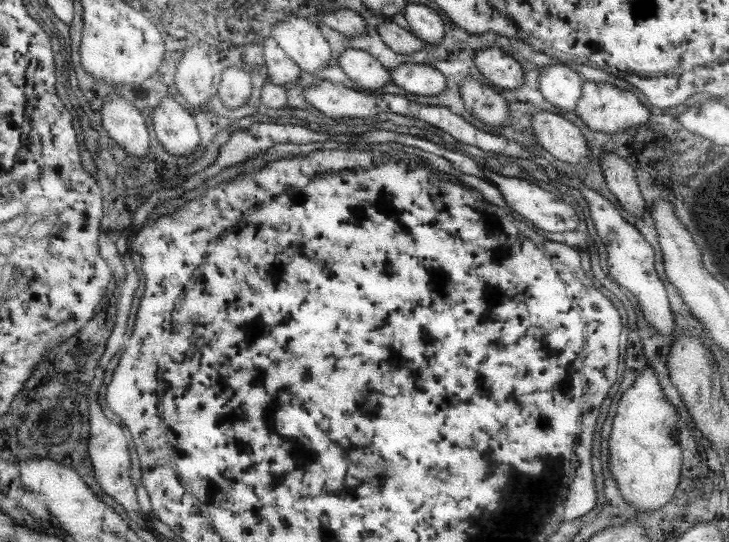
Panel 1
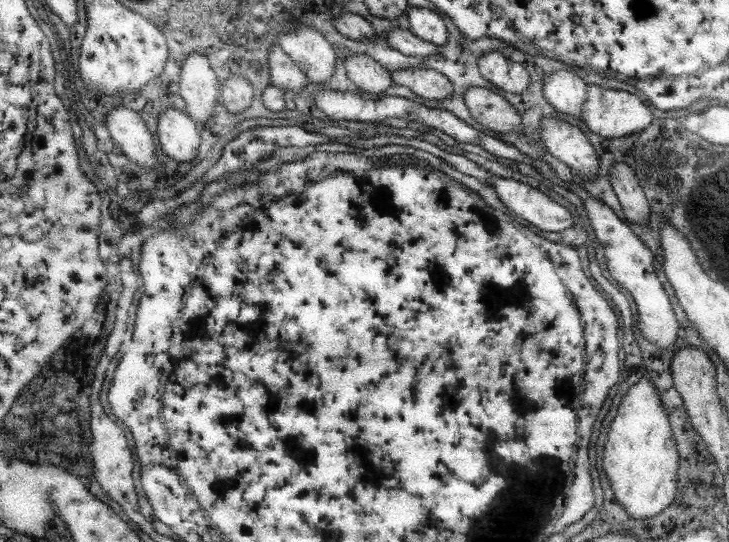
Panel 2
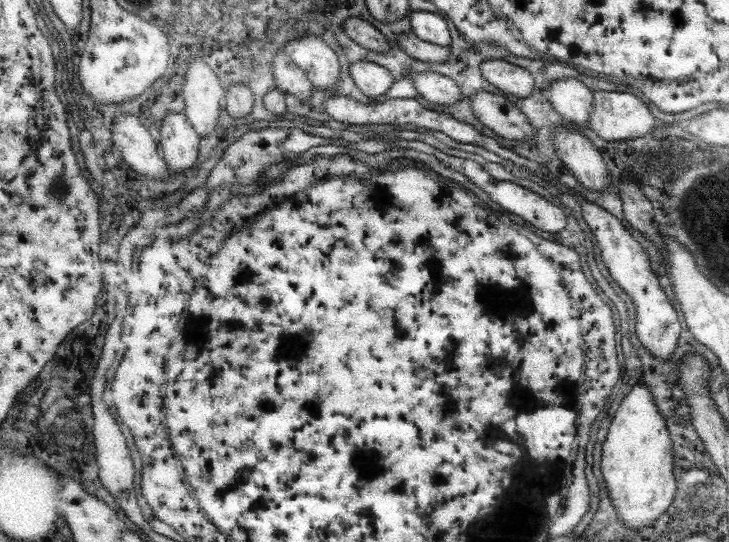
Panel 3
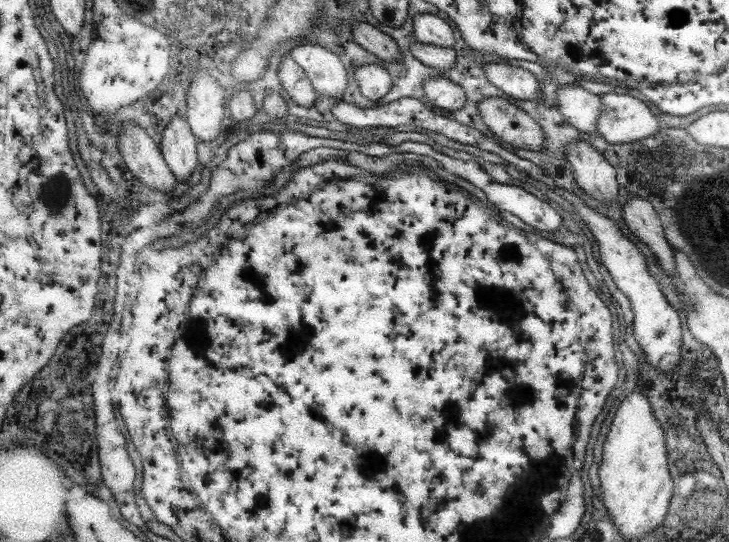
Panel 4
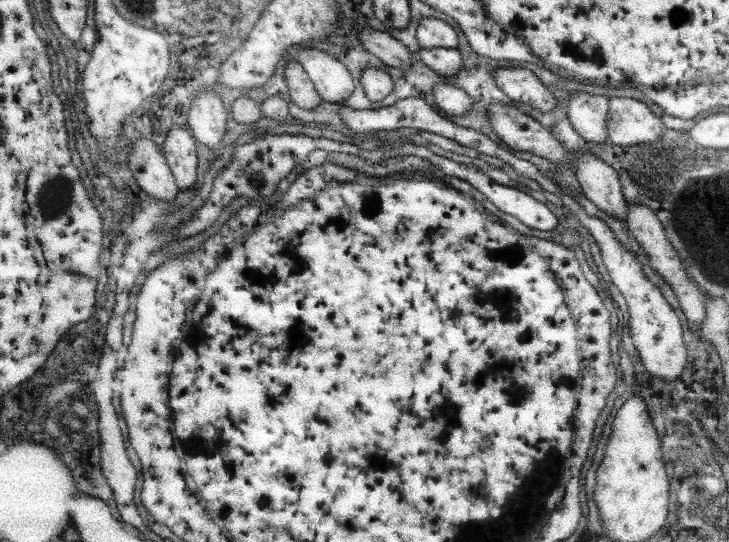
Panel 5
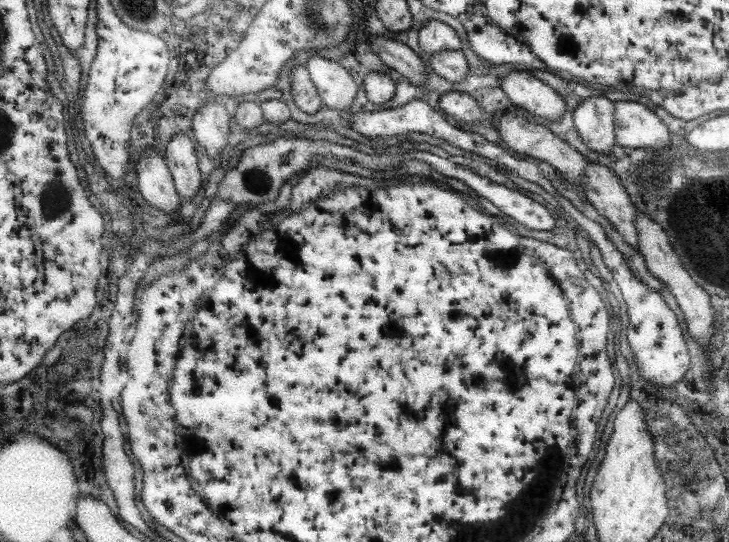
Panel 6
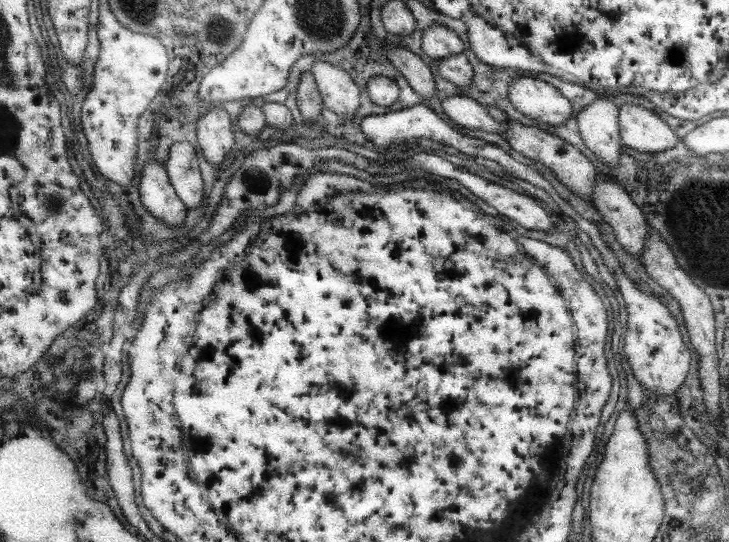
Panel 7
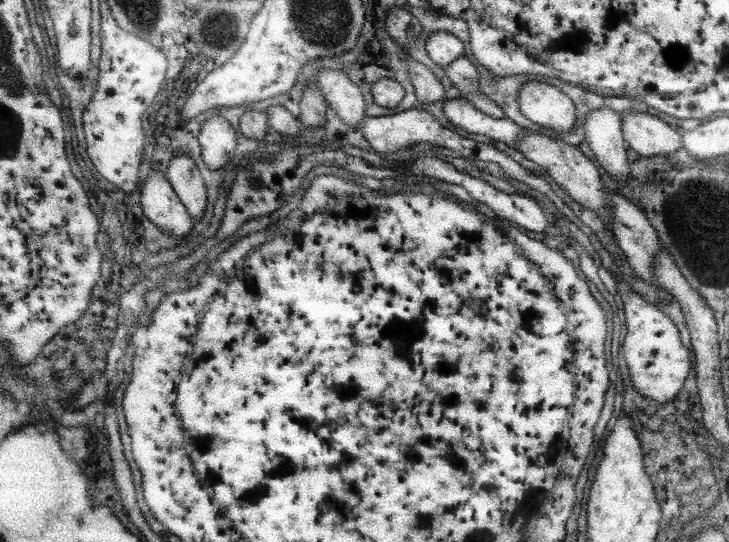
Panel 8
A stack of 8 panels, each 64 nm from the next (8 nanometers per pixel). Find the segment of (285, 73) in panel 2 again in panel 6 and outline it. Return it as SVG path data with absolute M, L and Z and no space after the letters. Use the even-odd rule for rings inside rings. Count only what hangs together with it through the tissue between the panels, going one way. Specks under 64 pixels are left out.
M298 64L291 72L291 94L295 106L306 114L316 114L324 106L306 65Z

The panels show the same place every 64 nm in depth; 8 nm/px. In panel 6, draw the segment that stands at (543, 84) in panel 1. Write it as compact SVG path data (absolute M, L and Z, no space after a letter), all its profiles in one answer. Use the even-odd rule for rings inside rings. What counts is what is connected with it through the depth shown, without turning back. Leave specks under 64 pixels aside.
M604 94L582 98L572 112L578 136L598 154L608 154L616 145L615 104Z

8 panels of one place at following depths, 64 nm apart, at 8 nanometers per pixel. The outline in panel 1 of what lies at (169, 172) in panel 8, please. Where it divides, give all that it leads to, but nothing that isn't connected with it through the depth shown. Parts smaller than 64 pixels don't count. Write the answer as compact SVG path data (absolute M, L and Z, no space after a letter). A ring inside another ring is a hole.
M160 100L154 110L156 138L172 156L188 156L196 150L200 134L191 113L174 100Z

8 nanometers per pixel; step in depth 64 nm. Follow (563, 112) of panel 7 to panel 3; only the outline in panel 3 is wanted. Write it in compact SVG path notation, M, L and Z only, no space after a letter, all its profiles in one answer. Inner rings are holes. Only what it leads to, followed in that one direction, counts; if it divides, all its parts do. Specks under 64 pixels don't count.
M490 58L480 64L482 76L496 88L518 98L530 96L534 90L534 78L524 68L513 65L506 60Z

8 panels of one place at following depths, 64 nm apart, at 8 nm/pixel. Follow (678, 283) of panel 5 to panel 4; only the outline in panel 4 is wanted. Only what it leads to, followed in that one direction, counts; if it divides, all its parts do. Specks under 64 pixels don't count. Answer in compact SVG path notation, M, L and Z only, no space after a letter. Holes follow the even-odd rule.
M632 196L623 204L623 219L628 228L656 254L658 266L668 274L674 276L674 247L666 240L664 228L644 198Z

